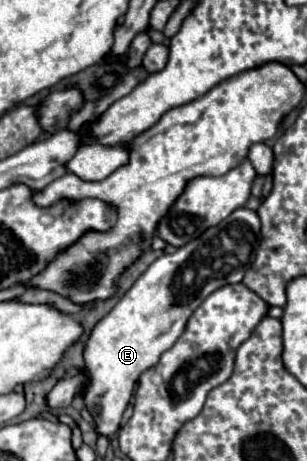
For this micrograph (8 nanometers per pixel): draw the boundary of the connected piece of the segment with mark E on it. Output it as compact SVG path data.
M237 208L233 210L225 220L221 220L217 226L207 228L199 238L187 242L185 246L177 248L173 254L163 254L157 258L131 286L131 290L115 304L115 308L93 328L91 338L85 344L85 374L91 378L91 386L87 386L87 394L83 394L83 402L91 416L97 422L97 428L101 434L111 436L119 430L121 416L125 412L127 402L131 400L133 388L137 384L137 378L141 372L149 370L159 362L161 354L169 350L175 340L183 334L187 320L195 312L195 308L217 288L227 284L237 284L243 280L245 272L249 270L261 236L261 220L255 210L249 208Z

